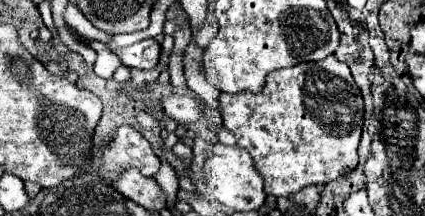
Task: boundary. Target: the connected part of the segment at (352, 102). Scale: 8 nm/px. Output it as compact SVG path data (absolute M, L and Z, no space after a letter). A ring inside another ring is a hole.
M335 55L323 61L299 63L289 69L277 69L261 93L221 93L221 115L225 127L235 135L237 145L247 149L257 171L265 179L265 193L289 197L309 185L327 185L341 179L357 167L357 147L363 131L363 97L351 71Z

